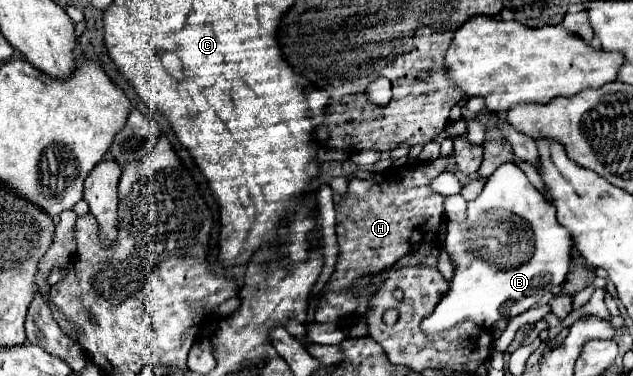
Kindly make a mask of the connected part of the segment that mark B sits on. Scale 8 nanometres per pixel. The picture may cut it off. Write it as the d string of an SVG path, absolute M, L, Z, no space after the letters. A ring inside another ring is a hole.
M511 161L503 163L491 175L491 181L485 183L481 195L467 203L465 221L445 221L445 231L439 235L437 243L453 259L451 263L455 267L455 275L449 281L449 291L441 297L433 313L419 323L425 335L439 335L463 321L471 321L479 327L493 327L499 319L511 319L535 307L537 301L547 291L551 291L551 287L565 281L573 249L571 235L569 231L565 231L565 227L557 223L553 205L543 197L541 191L537 191L529 183L525 173Z

